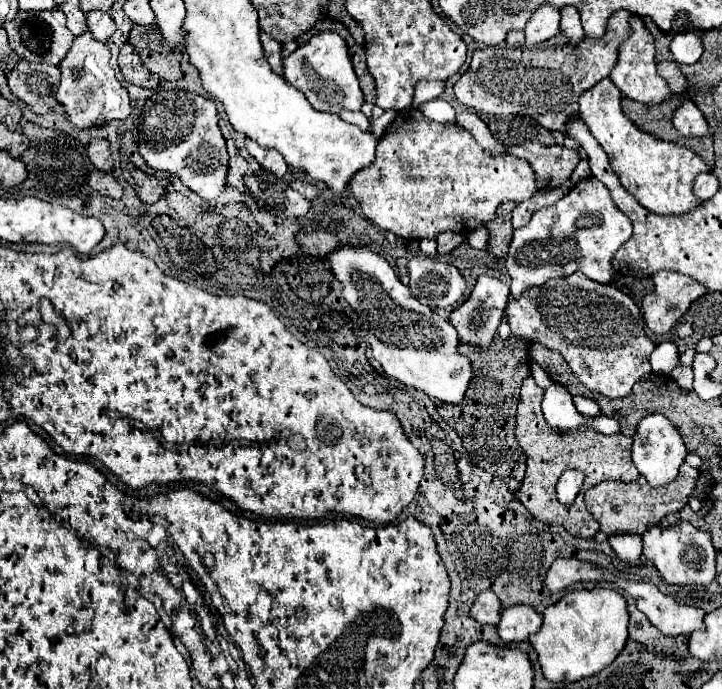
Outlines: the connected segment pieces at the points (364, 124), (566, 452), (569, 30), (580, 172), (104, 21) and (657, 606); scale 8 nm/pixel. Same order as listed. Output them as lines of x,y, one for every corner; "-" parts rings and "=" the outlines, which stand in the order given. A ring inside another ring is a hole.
342,112
340,118
346,120
348,124
356,124
356,126
360,126
362,130
370,130
370,120
368,120
362,112
=
528,376
522,384
518,414
516,414
516,422
518,422
516,438
518,438
518,444
522,446
524,454
528,456
528,468
526,468
526,476
522,480
522,486
518,490
518,498
536,520
540,520
544,524
560,524
570,534
574,534
578,538
594,538
596,532
600,530
600,524
586,510
582,492
600,484
602,480
630,482
630,480
638,478
638,470
630,458
632,438
622,436
622,434
606,436
606,434
596,432
590,426
580,426
576,430
552,428
546,424
546,420
540,412
542,398
544,398
544,388
540,388
534,382
534,378
-
568,468
576,468
576,470
582,470
586,474
586,482
582,486
582,492
578,494
576,502
572,506
560,504
556,500
556,490
554,490
560,474
=
566,6
560,10
562,12
562,22
560,22
560,28
566,32
568,36
568,42
570,44
576,44
584,38
584,30
582,30
582,24
580,24
580,14
574,6
=
580,160
578,162
578,166
574,168
574,172
572,172
572,182
576,184
576,182
580,182
580,180
584,180
584,178
588,178
590,176
590,164
588,164
588,160
=
90,12
90,14
86,14
86,20
88,20
88,30
94,34
94,38
96,40
100,40
100,42
108,42
110,40
110,36
114,34
114,30
116,30
116,26
114,26
114,20
110,18
110,14
106,14
106,12
=
642,582
642,596
636,600
636,606
658,630
670,636
690,634
704,626
706,612
702,608
676,602
674,598
662,594
652,582

